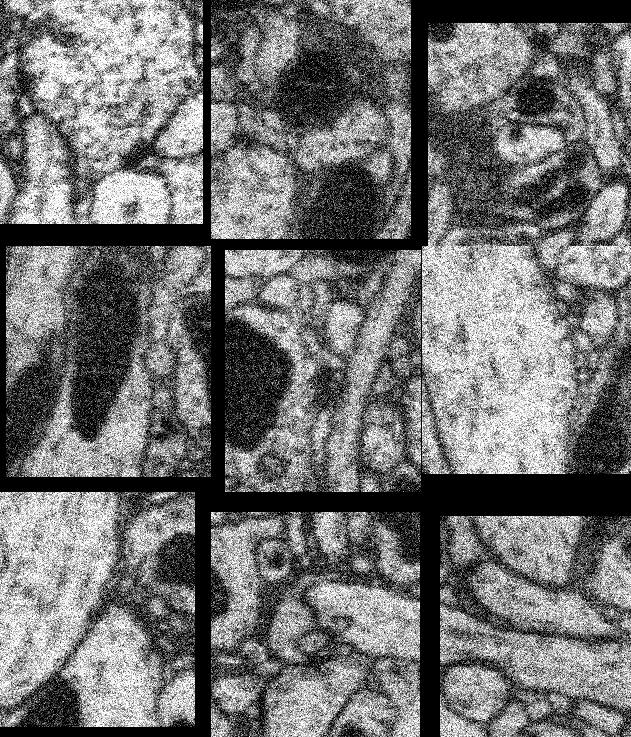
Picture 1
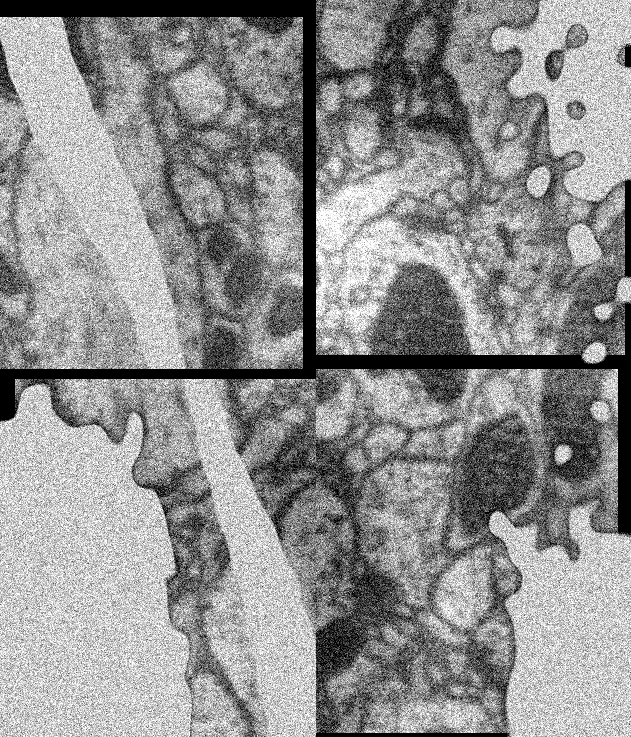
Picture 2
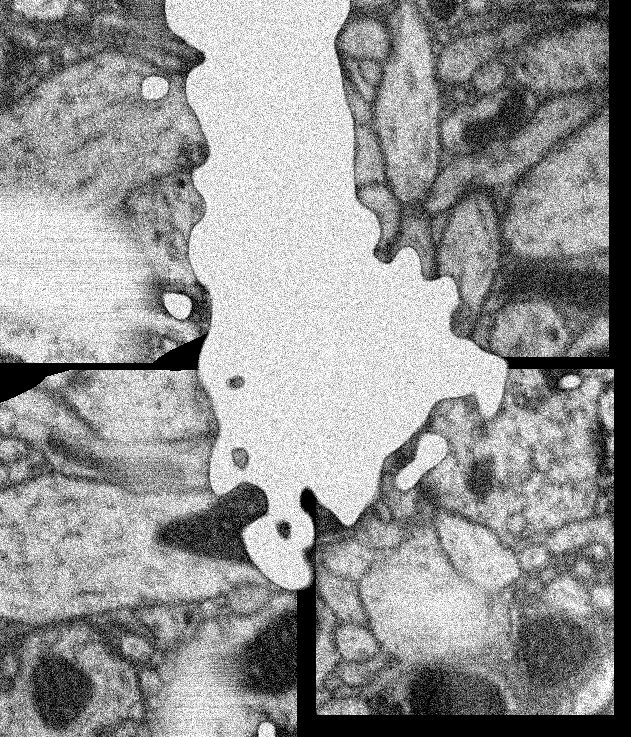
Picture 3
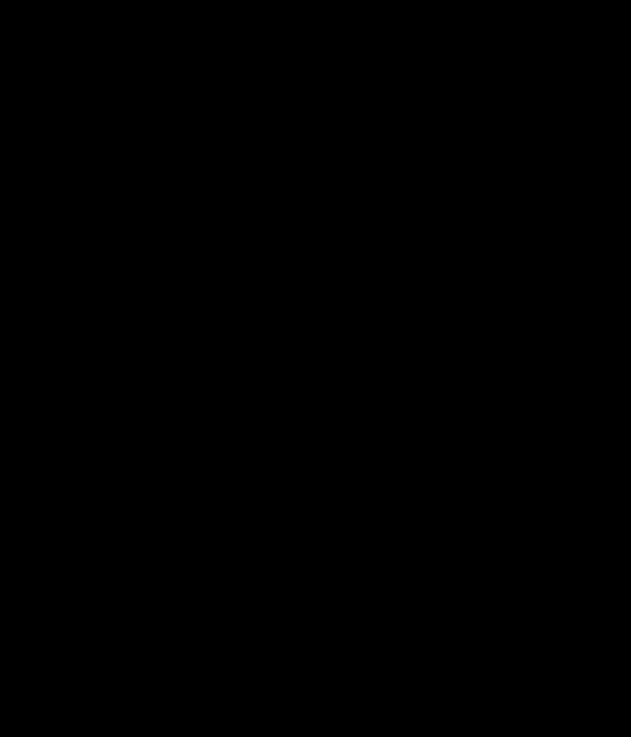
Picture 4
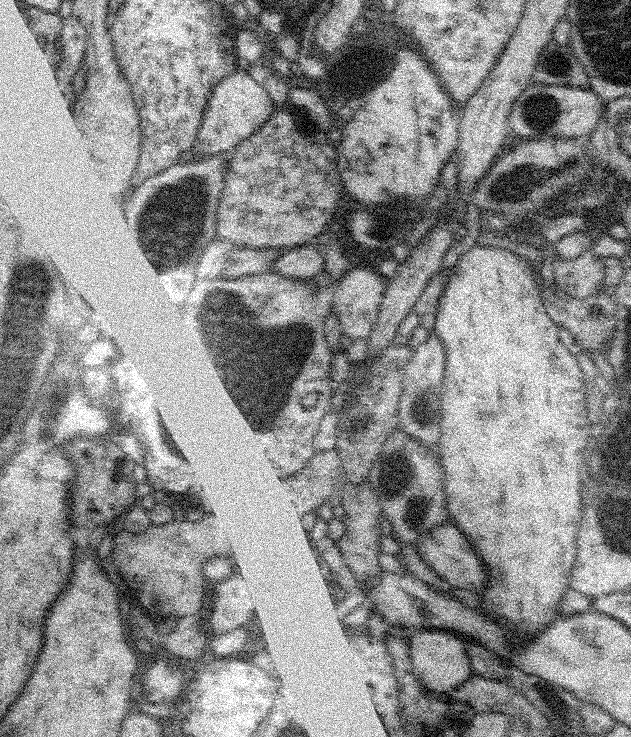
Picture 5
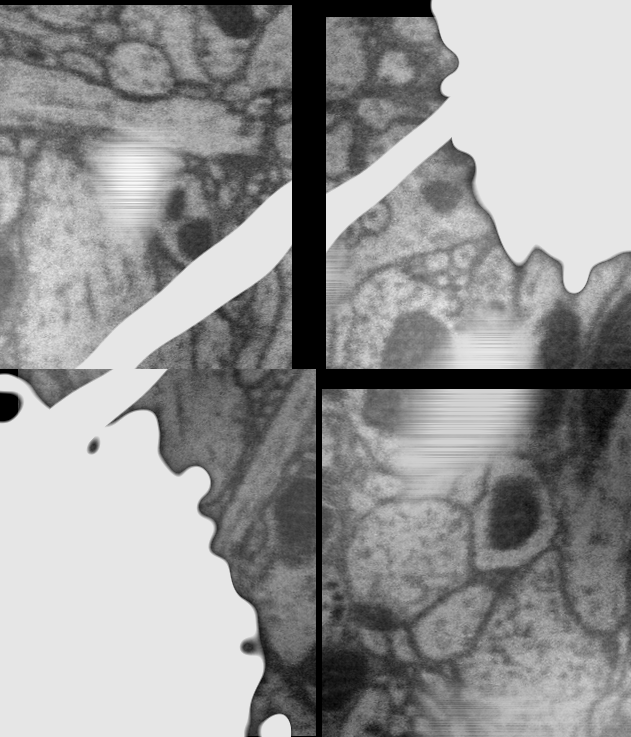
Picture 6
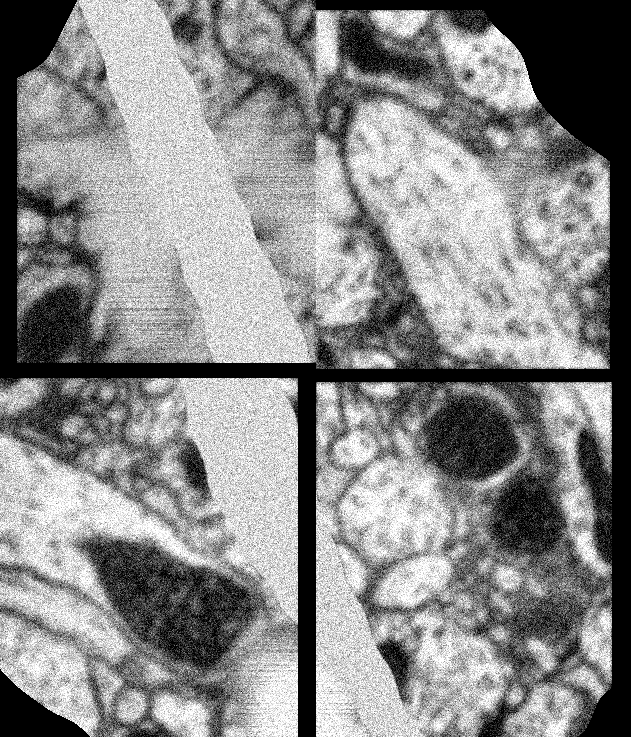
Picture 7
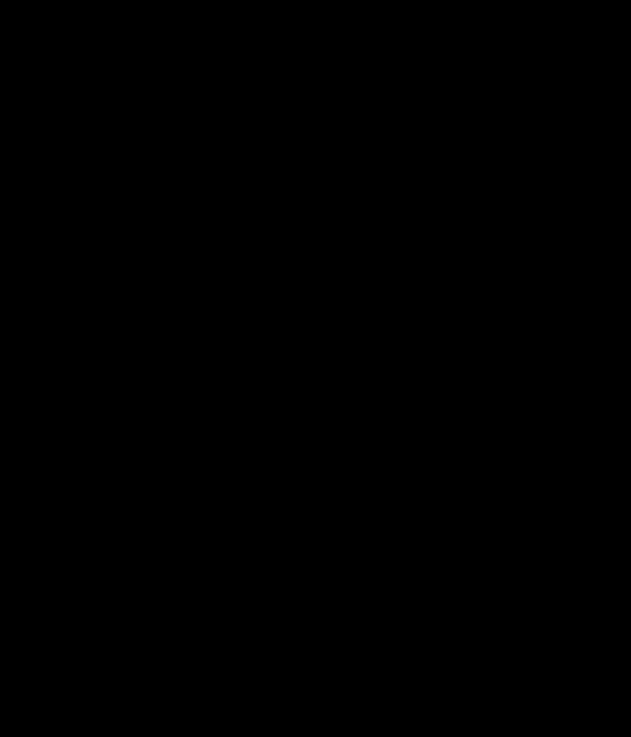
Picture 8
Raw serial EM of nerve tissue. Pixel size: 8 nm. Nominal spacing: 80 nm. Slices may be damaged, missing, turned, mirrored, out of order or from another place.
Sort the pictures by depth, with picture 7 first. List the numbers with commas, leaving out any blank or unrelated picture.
7, 3, 1, 6, 5, 2

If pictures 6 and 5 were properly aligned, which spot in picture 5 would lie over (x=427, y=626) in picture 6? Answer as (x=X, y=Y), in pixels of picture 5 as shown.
(x=264, y=119)

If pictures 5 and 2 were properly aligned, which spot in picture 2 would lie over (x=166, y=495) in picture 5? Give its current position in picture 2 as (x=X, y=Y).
(x=436, y=227)

